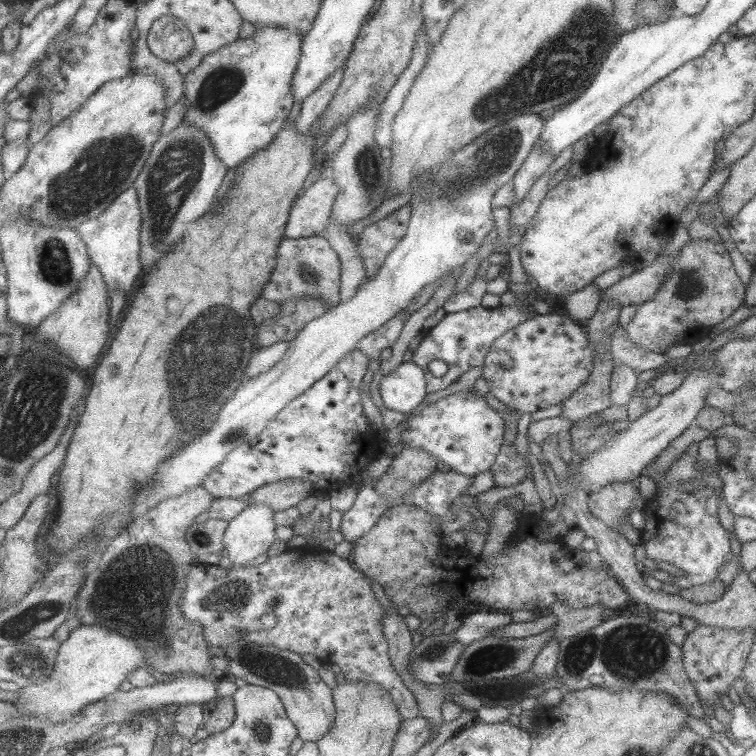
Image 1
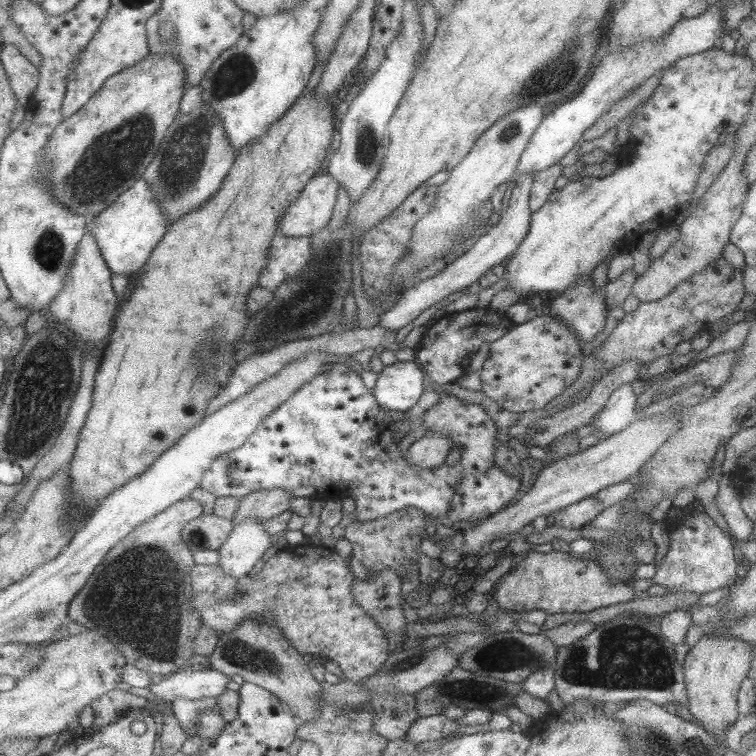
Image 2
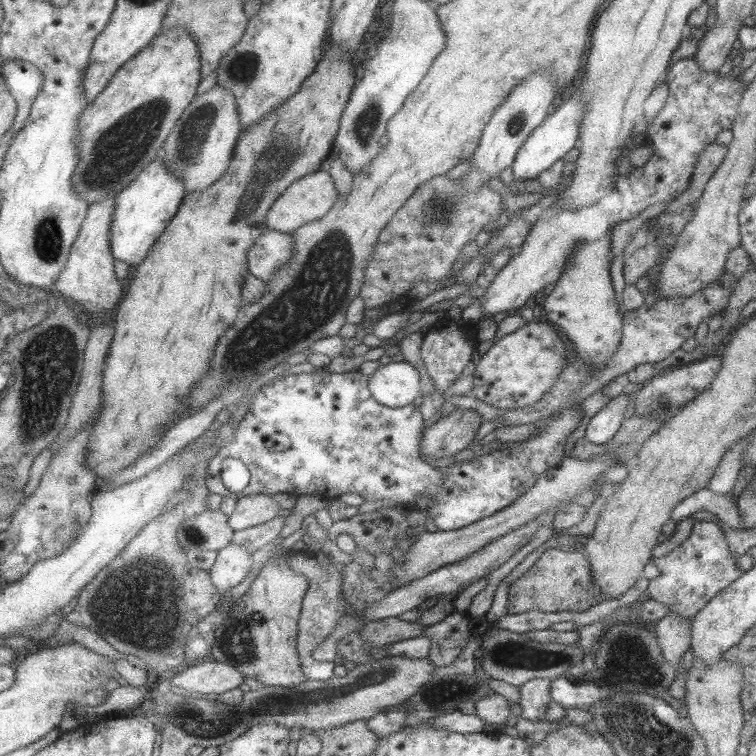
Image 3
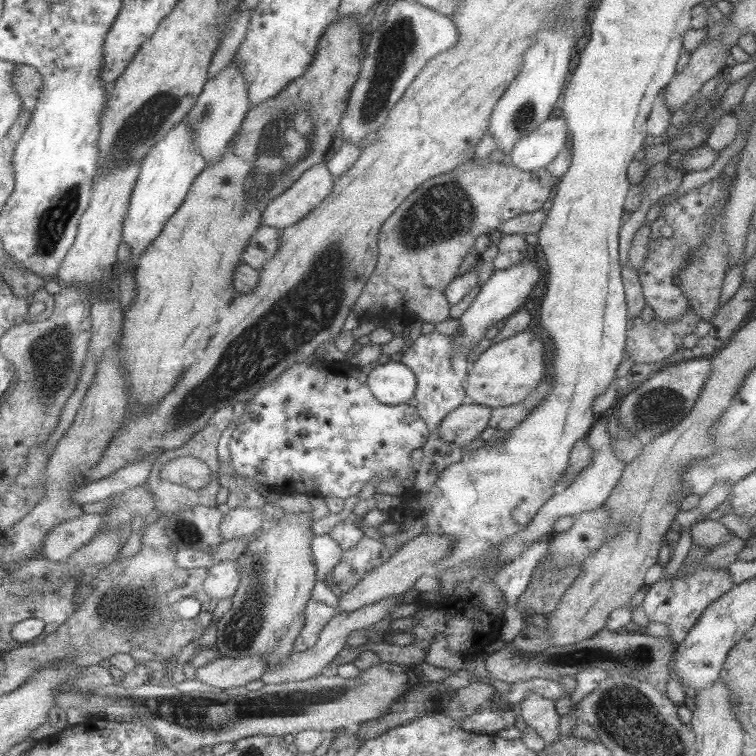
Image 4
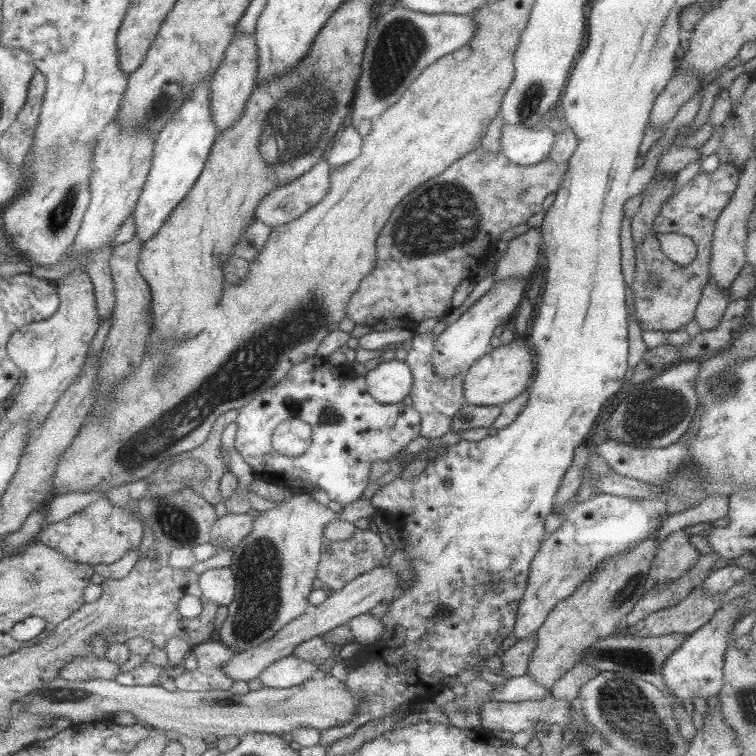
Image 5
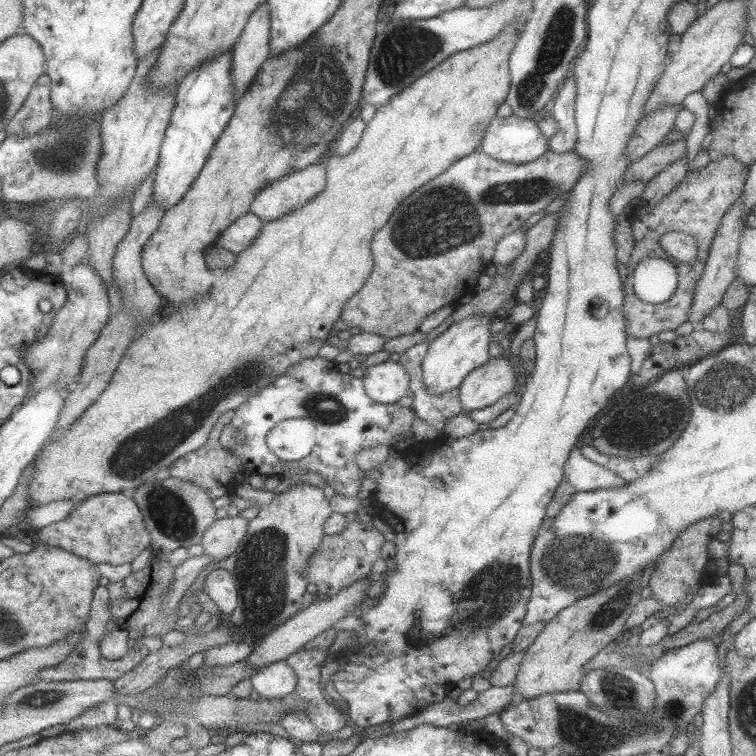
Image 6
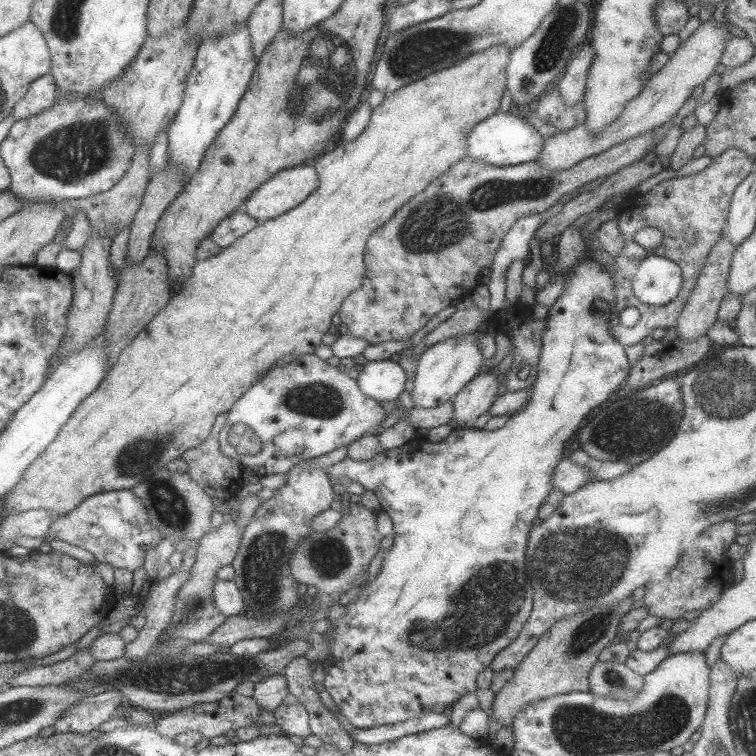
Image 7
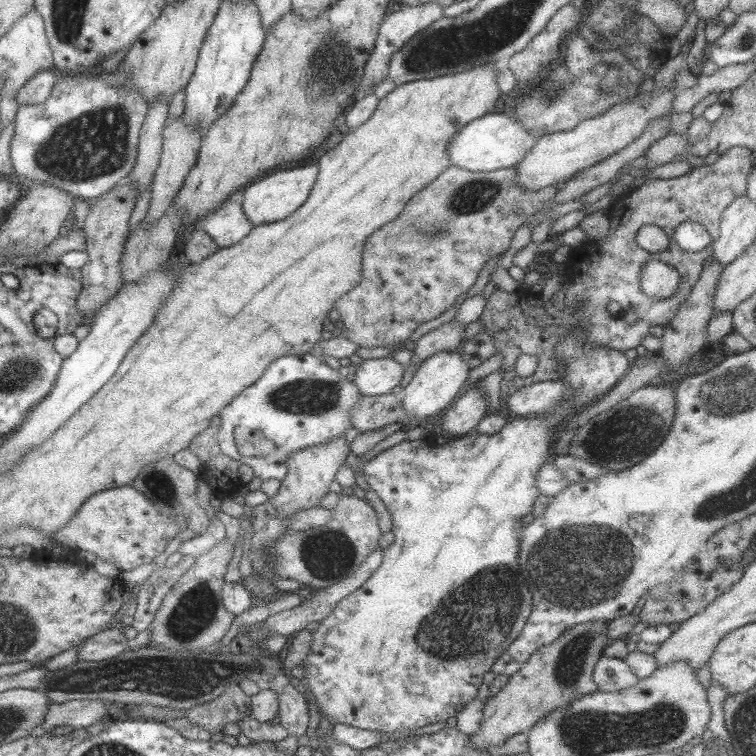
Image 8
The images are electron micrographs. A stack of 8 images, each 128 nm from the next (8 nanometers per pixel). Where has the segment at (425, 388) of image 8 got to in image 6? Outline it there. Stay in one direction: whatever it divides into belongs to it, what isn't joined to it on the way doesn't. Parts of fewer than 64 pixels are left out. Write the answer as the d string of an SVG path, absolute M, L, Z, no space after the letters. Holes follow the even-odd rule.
M488 316L471 317L451 325L446 332L434 340L427 361L424 363L427 390L432 395L444 395L450 390L459 389L463 385L464 378L488 363L490 322L492 320Z

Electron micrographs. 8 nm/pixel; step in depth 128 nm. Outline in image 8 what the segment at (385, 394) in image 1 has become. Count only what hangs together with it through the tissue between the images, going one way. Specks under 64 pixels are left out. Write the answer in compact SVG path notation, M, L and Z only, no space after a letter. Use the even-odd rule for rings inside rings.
M372 358L358 366L355 384L365 396L390 394L404 381L408 366L394 358Z

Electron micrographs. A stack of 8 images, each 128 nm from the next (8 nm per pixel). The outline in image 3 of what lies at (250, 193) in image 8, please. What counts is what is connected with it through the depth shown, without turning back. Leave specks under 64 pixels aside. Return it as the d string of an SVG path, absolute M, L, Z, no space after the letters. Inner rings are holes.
M322 168L322 170L296 181L296 184L292 185L284 196L276 201L276 205L272 207L272 212L269 214L269 226L274 230L294 234L300 227L328 216L328 213L336 208L336 204L339 204L340 197L339 187L333 174L329 169Z

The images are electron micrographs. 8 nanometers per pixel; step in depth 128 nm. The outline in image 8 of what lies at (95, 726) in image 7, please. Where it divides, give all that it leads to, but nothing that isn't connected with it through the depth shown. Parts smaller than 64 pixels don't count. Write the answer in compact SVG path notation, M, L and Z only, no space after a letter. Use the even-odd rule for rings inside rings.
M70 700L65 703L52 703L48 720L39 728L32 730L32 736L50 735L58 726L70 726L72 729L88 728L108 716L106 700Z

